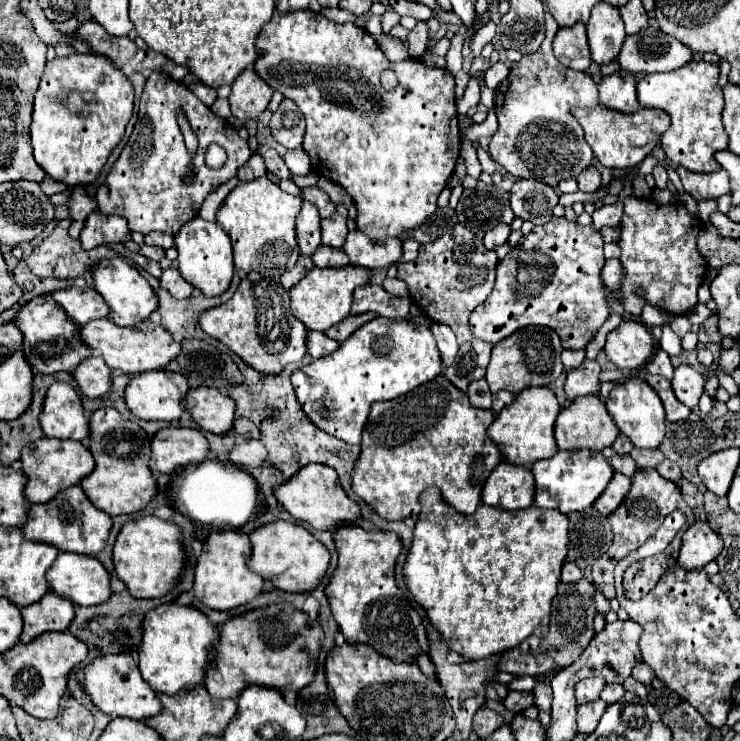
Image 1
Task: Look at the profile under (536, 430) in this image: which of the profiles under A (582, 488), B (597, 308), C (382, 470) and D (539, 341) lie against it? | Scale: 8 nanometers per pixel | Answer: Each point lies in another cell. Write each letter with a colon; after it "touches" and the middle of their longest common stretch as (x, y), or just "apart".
A: touches (544, 458)
B: apart
C: touches (493, 440)
D: touches (531, 387)

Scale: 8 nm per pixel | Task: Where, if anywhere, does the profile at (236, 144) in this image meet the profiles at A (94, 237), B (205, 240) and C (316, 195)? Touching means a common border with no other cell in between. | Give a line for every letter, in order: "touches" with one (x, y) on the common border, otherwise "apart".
A: touches (116, 214)
B: touches (185, 224)
C: apart

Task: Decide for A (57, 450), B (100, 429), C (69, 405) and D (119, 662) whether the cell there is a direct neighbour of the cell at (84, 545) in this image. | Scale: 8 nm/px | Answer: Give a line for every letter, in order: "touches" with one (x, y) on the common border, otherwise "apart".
A: touches (56, 494)
B: touches (93, 503)
C: apart
D: apart

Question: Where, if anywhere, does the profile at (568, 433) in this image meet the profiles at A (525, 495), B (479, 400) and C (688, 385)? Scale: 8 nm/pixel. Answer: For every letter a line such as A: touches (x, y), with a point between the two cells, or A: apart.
A: apart
B: apart
C: apart

